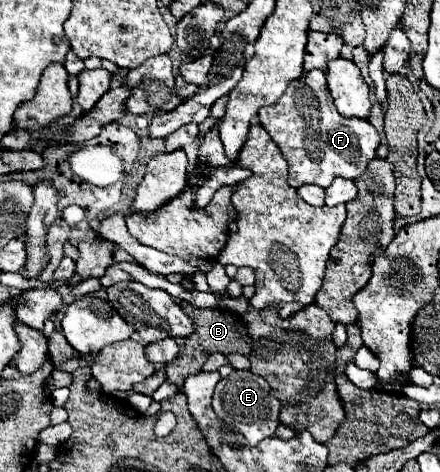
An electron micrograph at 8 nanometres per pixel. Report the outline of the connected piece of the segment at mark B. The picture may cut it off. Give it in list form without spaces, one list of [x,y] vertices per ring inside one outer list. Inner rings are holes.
[[[182,301],[180,307],[194,321],[196,331],[190,337],[176,339],[176,343],[180,347],[180,353],[164,369],[168,383],[174,383],[178,389],[182,389],[186,377],[194,375],[194,373],[200,373],[202,365],[206,363],[206,359],[212,353],[222,353],[222,355],[228,355],[228,353],[248,355],[250,353],[250,335],[246,333],[246,327],[244,327],[244,321],[240,319],[240,315],[236,315],[232,311],[226,311],[226,309],[198,309],[192,303],[186,303],[186,301]]]

